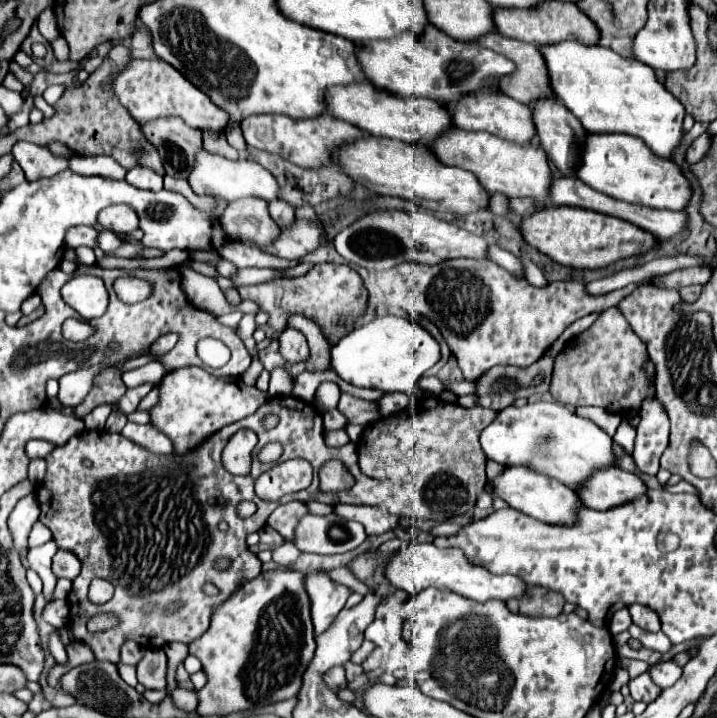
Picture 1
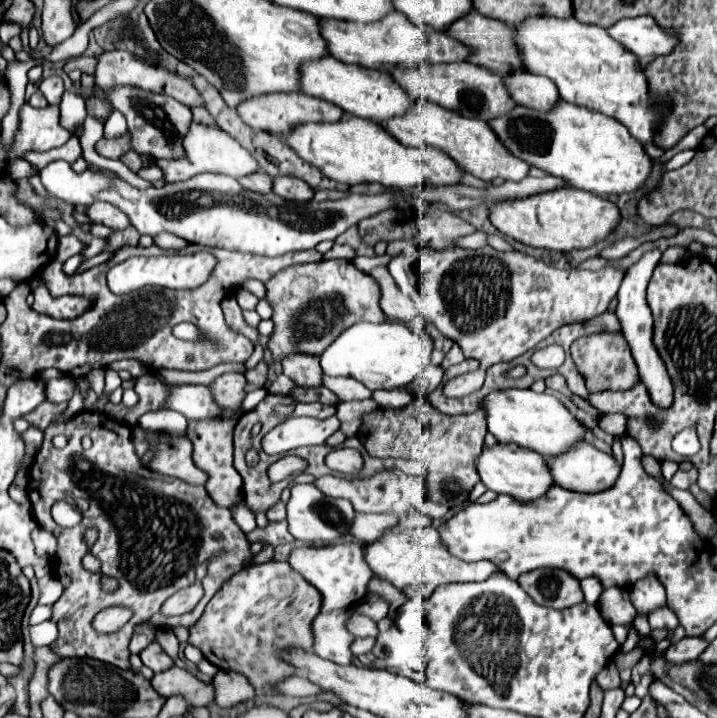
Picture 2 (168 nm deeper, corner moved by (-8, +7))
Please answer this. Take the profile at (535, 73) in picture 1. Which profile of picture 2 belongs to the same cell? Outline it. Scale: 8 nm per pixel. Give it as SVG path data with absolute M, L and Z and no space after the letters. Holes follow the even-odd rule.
M471 12L471 16L463 16L463 20L455 20L455 24L451 24L451 28L447 28L447 36L455 36L455 40L459 40L461 44L467 44L473 50L471 56L467 58L467 62L485 66L487 70L491 70L499 76L507 76L515 70L523 68L523 62L519 58L515 42L511 40L513 28L501 20L481 16L479 12Z

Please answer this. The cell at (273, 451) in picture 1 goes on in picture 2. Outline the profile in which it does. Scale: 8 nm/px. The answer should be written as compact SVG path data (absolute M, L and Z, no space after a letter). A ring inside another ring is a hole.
M331 416L331 418L325 418L325 420L317 420L317 418L287 418L285 422L277 424L271 432L267 432L263 436L263 450L267 454L283 454L283 452L295 450L299 446L317 446L317 444L323 444L337 430L339 430L337 416Z

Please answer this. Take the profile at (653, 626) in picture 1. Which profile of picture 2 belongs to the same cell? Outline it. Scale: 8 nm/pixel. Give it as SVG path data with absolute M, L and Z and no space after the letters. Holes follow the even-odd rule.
M645 576L643 580L637 580L631 590L631 602L637 608L637 612L653 612L661 606L665 606L665 588L659 584L657 576Z

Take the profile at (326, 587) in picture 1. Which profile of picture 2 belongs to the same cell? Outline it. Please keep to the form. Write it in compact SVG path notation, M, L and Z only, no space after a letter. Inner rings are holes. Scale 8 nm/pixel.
M341 542L341 544L319 546L319 548L317 546L299 546L291 550L287 562L295 572L299 572L307 582L311 582L323 594L321 612L357 604L367 594L367 584L373 576L373 572L369 570L369 566L363 560L361 544L355 544L355 542Z

